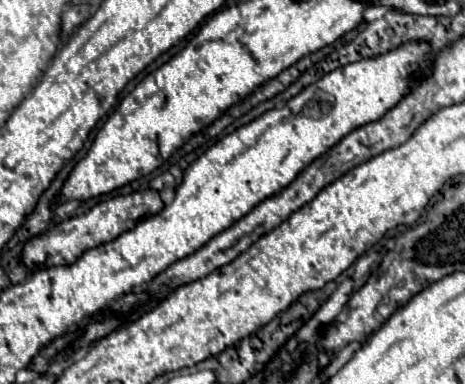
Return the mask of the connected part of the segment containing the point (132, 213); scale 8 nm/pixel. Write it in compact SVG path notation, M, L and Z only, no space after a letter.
M145 189L145 191L135 191L129 195L117 195L107 201L97 203L91 211L87 211L81 217L73 217L67 221L57 223L47 235L39 235L27 241L23 249L23 261L31 271L43 269L43 267L53 267L53 265L69 265L79 257L85 249L91 245L101 245L105 241L113 241L127 229L131 229L139 219L157 215L163 209L163 201L159 197L159 191L155 189Z

